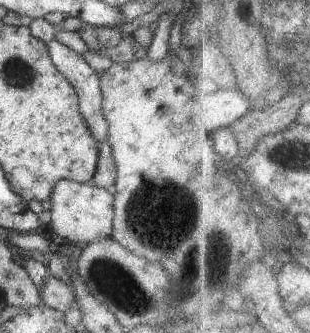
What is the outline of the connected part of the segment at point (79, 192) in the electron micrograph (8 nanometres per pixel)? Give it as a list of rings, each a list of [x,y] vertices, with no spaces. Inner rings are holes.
[[[61,180],[51,191],[51,226],[53,232],[57,233],[61,237],[71,241],[83,241],[83,243],[93,243],[96,239],[103,239],[111,236],[113,229],[113,192],[107,191],[107,189],[101,189],[91,183],[79,183],[73,180]]]

